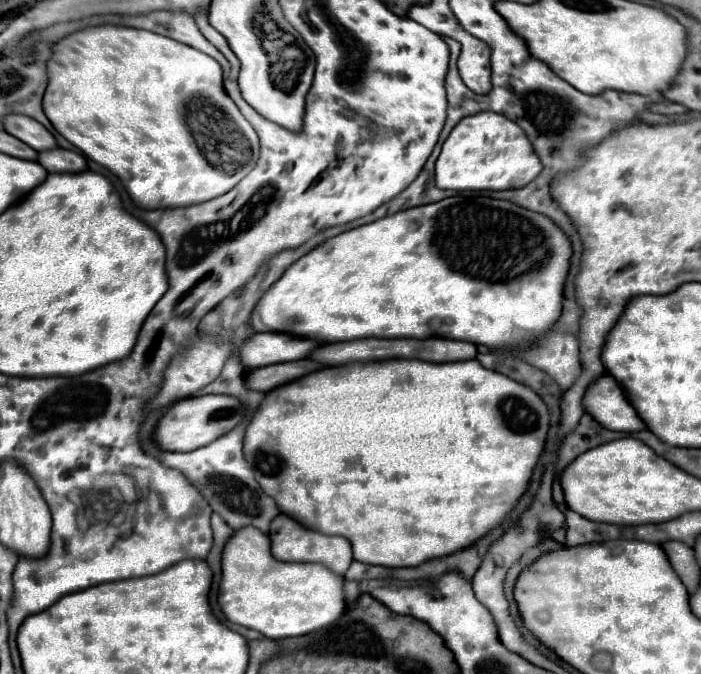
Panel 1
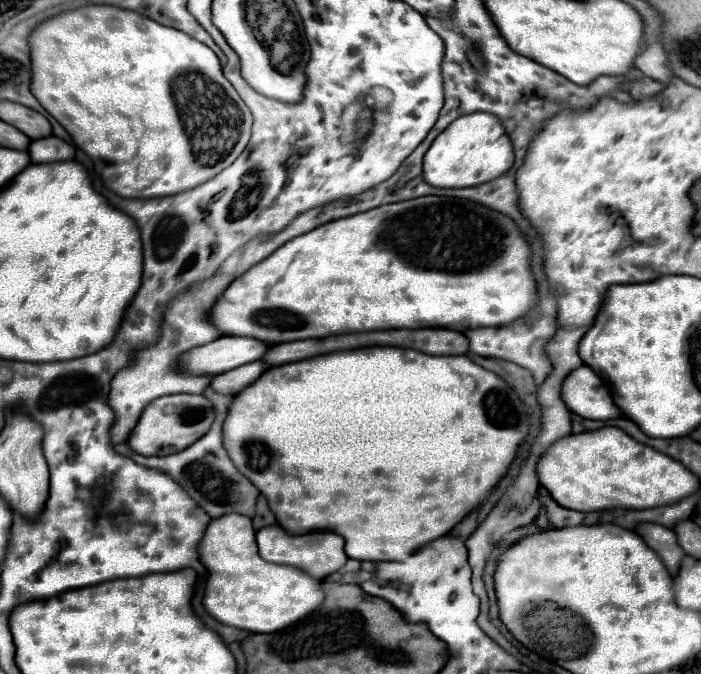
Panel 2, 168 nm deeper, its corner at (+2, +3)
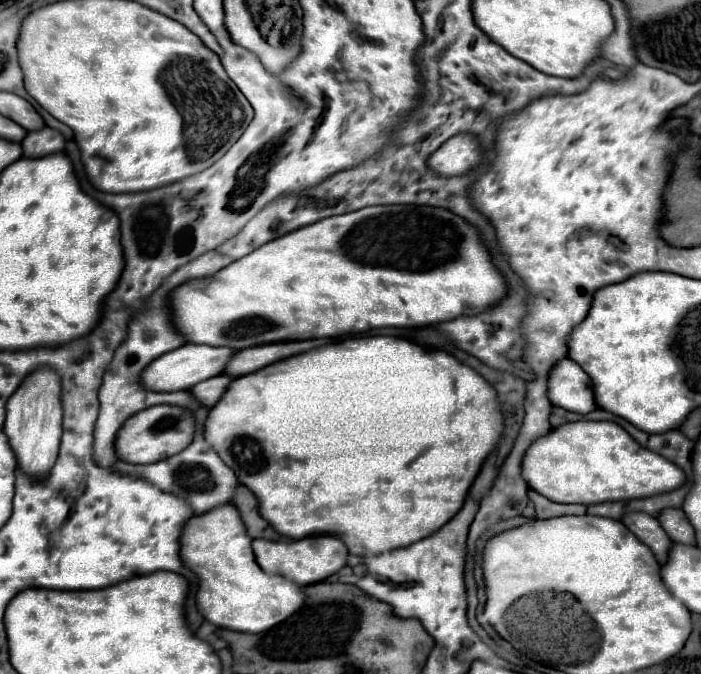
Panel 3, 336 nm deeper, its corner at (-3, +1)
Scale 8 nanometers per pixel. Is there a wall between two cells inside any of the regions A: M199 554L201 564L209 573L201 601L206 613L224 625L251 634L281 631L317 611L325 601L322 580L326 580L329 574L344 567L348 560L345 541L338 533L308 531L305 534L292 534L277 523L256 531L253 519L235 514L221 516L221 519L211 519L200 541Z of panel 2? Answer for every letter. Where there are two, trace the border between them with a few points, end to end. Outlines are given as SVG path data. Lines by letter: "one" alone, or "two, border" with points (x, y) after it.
A: two, border (257, 531), (256, 546), (264, 559), (299, 567), (321, 580)

